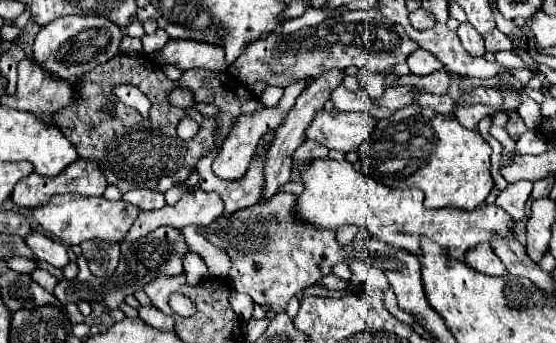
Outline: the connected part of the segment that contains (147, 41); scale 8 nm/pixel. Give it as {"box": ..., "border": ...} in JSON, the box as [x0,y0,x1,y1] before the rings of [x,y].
{"box":[142,29,170,53],"border":[[[158,29],[156,33],[152,33],[152,35],[144,35],[142,37],[142,43],[144,43],[144,53],[152,53],[152,51],[158,51],[158,49],[162,49],[164,45],[166,45],[166,41],[168,41],[170,37],[166,35],[166,31],[162,31],[162,29]]]}

